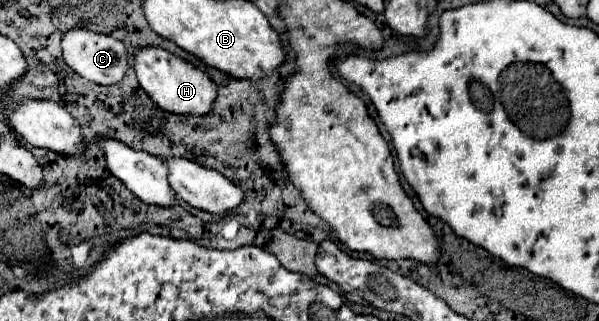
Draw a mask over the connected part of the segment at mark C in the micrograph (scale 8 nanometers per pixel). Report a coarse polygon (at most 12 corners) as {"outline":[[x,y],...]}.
{"outline":[[86,27],[64,31],[62,57],[98,85],[130,67],[120,41]]}

